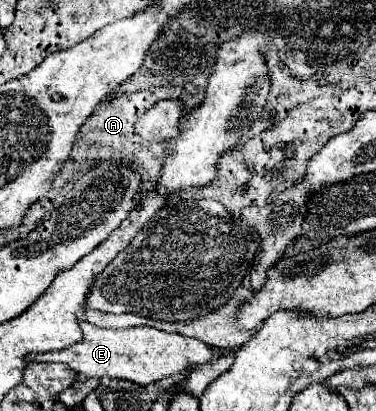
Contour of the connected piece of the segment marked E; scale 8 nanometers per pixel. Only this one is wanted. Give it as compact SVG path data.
M86 320L78 322L82 328L82 340L76 342L70 348L58 350L58 352L48 352L48 354L36 354L28 356L28 360L34 362L64 362L68 364L74 372L96 376L110 376L110 378L122 378L130 380L140 386L148 386L150 382L158 382L160 378L166 376L178 376L182 374L190 364L206 364L208 360L220 358L218 348L210 348L204 342L198 342L196 338L186 338L180 334L168 334L150 326L138 326L138 328L122 328L122 330L112 330L112 328L100 328L94 326Z

